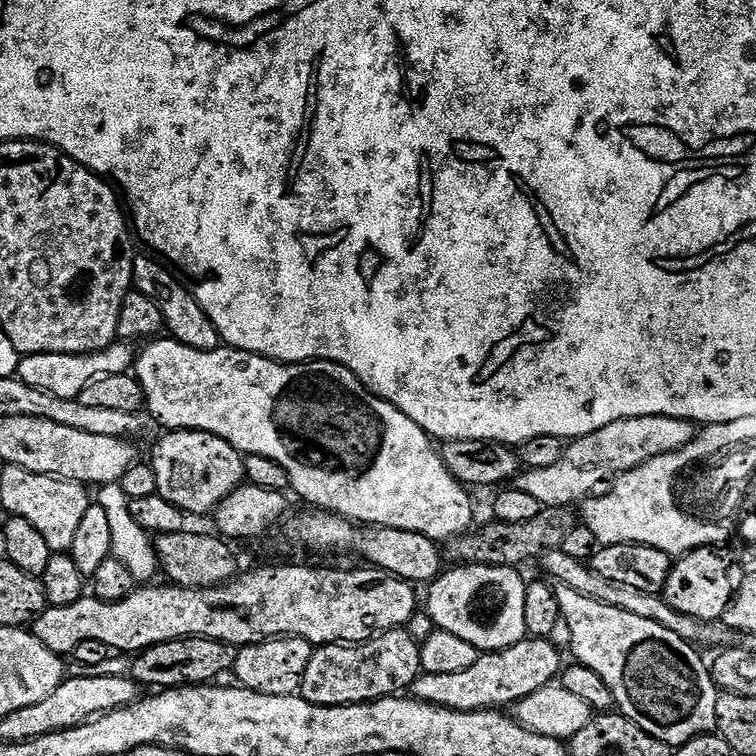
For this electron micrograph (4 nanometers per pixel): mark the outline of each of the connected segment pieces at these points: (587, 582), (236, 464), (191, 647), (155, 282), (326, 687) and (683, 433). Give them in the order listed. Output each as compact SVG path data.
M560 548L550 550L540 557L538 564L539 567L544 567L545 573L543 572L543 575L549 581L562 586L570 586L570 590L575 590L577 594L582 594L586 598L594 598L594 602L614 606L618 610L626 610L626 614L638 614L638 618L650 618L650 622L658 622L658 626L666 626L666 630L671 630L672 633L678 634L678 638L682 638L687 644L693 646L701 646L700 644L732 646L737 643L738 634L732 628L725 628L712 622L704 623L701 620L690 618L686 614L674 610L674 606L670 606L665 602L663 595L642 594L642 590L630 590L630 586L618 586L614 582L608 581L607 578L602 578L602 574L598 574L592 569L591 563L578 558L570 558L570 554L566 554Z
M168 430L163 435L150 457L154 478L158 478L156 490L185 514L195 517L215 513L216 507L245 483L244 456L230 442L209 432Z
M184 636L180 640L167 640L144 649L131 661L130 676L137 684L148 690L208 686L219 681L216 679L223 672L233 671L236 654L235 647L224 644L220 640L207 640L201 636Z
M148 254L143 255L136 256L134 270L132 271L132 282L135 291L146 294L146 298L151 298L158 305L158 310L162 310L167 335L194 350L205 352L221 347L222 341L214 322L210 322L206 310L202 310L202 306L198 306L198 302L188 290L187 283L181 280L173 269L161 263L159 259Z
M405 630L381 632L380 635L367 640L365 644L326 644L317 647L310 658L310 666L306 666L306 674L302 678L299 695L306 702L333 708L347 704L368 704L372 700L381 700L411 689L414 681L422 675L420 667L420 644Z
M643 416L610 422L610 426L594 430L594 434L571 441L564 449L564 456L554 462L554 466L546 466L544 470L529 468L521 471L514 487L526 490L526 494L534 494L534 498L538 498L538 502L546 508L576 506L591 497L603 496L620 476L625 476L630 470L686 446L697 431L693 421L669 416Z

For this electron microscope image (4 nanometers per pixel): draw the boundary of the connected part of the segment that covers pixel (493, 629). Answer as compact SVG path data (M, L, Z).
M489 564L449 567L427 585L426 611L439 631L455 634L481 653L500 652L528 636L525 617L528 584L518 573L516 568Z

